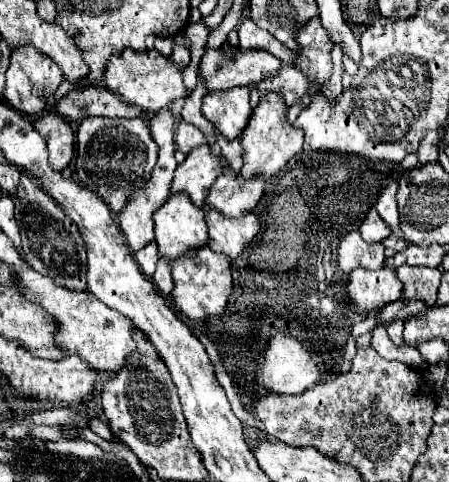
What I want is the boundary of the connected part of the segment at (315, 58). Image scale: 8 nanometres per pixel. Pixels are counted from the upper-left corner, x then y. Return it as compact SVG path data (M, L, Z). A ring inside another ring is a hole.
M313 17L311 21L307 21L307 25L303 25L299 33L295 33L295 41L299 41L299 49L295 51L297 55L295 67L301 69L301 73L311 81L311 89L307 97L301 97L299 101L295 101L295 105L287 109L289 123L293 123L303 109L307 109L307 105L311 103L311 97L317 97L323 93L325 83L315 83L315 79L327 81L331 77L331 67L333 67L331 65L333 43L327 31L323 29L319 17Z

